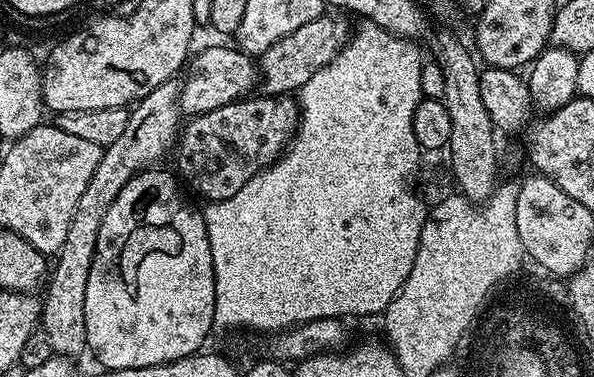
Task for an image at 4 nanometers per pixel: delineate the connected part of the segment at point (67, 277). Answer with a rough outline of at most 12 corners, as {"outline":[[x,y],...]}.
{"outline":[[179,80],[131,106],[103,146],[42,293],[53,354],[88,349],[86,283],[118,191],[182,125]]}

